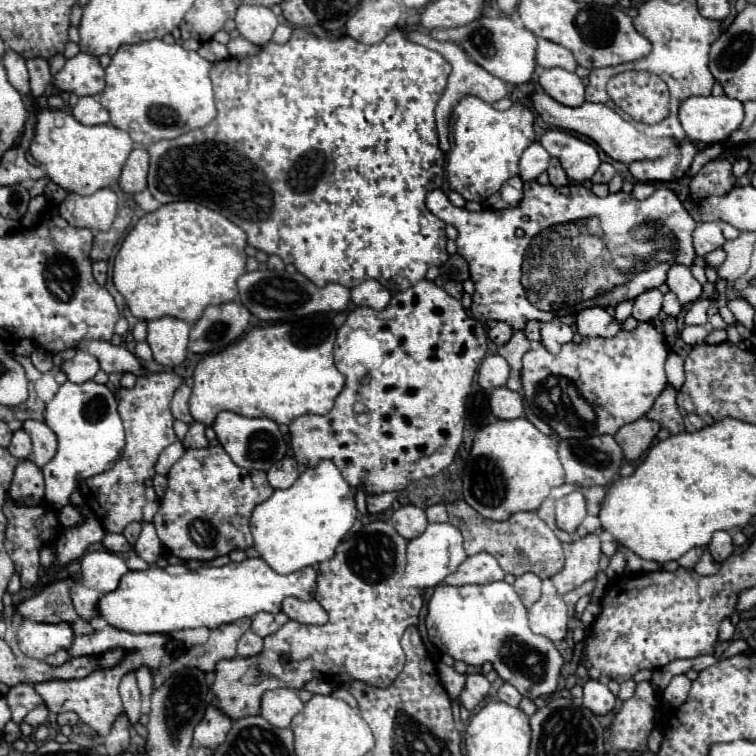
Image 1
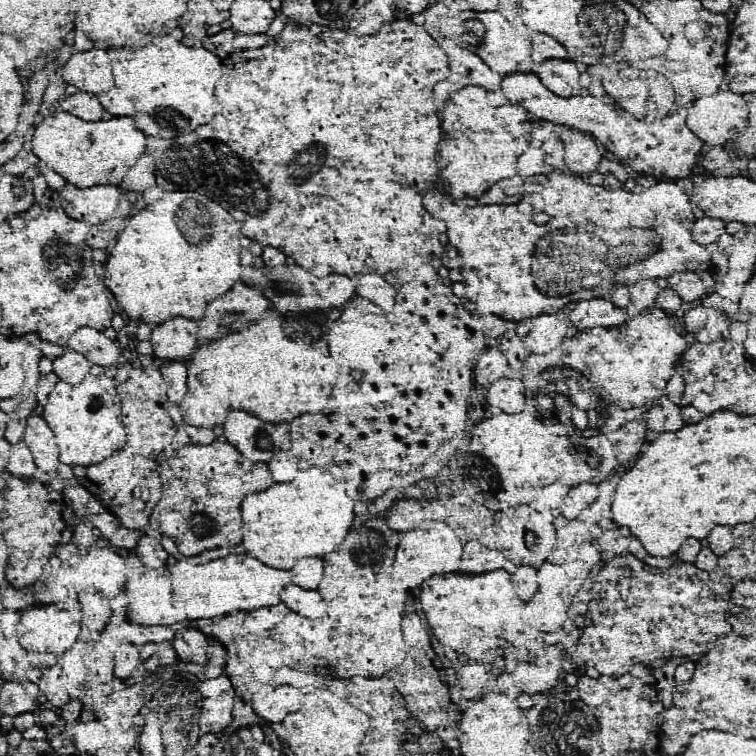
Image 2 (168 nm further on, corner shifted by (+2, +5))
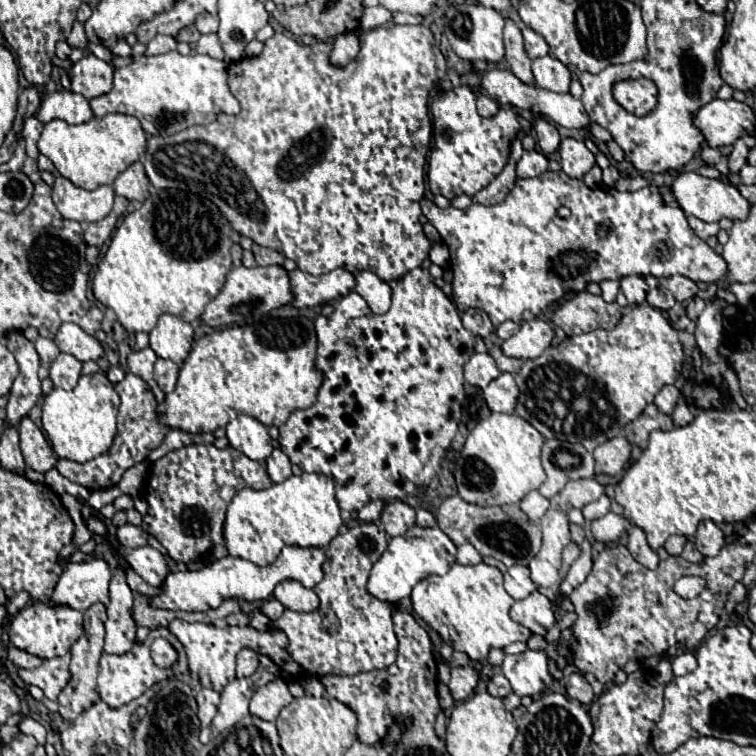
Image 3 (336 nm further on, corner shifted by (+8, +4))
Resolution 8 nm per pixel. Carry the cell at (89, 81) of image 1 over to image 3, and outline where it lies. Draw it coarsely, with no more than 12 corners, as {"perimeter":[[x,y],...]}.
{"perimeter":[[88,53],[70,67],[72,91],[86,99],[112,89],[114,67]]}

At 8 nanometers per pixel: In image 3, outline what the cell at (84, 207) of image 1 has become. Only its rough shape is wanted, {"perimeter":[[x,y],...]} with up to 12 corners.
{"perimeter":[[58,175],[52,199],[64,219],[92,223],[112,211],[112,187],[86,191]]}

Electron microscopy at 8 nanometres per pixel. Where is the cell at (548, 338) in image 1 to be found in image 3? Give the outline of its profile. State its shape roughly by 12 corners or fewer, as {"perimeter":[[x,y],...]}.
{"perimeter":[[530,319],[502,341],[506,357],[534,359],[550,347],[551,323]]}

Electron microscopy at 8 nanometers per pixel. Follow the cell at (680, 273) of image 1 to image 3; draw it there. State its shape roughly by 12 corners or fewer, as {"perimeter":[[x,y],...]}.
{"perimeter":[[684,275],[668,277],[664,285],[676,301],[688,301],[700,293]]}

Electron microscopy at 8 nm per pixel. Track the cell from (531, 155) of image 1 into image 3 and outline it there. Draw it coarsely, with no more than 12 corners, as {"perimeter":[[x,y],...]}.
{"perimeter":[[524,151],[516,165],[518,177],[538,177],[548,169],[548,157]]}

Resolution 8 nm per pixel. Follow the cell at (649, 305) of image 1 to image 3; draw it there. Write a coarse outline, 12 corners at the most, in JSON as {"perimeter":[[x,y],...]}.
{"perimeter":[[640,275],[620,279],[618,305],[632,307],[646,299],[648,285]]}

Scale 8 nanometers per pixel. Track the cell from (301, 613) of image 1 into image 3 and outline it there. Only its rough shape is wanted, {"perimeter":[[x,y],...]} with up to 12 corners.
{"perimeter":[[294,579],[278,583],[274,597],[298,613],[316,611],[318,595]]}

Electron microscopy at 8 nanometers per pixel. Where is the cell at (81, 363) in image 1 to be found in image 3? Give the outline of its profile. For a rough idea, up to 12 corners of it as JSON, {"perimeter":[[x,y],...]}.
{"perimeter":[[60,353],[50,367],[54,387],[70,391],[82,363]]}

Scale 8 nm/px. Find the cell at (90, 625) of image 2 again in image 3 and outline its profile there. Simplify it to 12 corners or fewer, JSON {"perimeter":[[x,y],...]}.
{"perimeter":[[106,607],[84,611],[84,635],[70,649],[60,715],[74,721],[96,693]]}

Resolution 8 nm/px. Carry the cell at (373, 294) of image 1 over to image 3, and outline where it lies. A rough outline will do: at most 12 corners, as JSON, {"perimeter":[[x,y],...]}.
{"perimeter":[[372,271],[356,275],[356,293],[374,313],[390,309],[390,285]]}

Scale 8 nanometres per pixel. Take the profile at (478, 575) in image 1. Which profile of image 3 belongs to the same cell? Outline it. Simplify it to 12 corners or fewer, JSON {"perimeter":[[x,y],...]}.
{"perimeter":[[470,545],[458,547],[456,561],[462,565],[476,565],[482,555]]}

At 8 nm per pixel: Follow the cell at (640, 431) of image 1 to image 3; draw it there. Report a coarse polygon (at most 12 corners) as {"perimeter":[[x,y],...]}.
{"perimeter":[[614,437],[594,449],[596,475],[620,475],[632,445]]}

